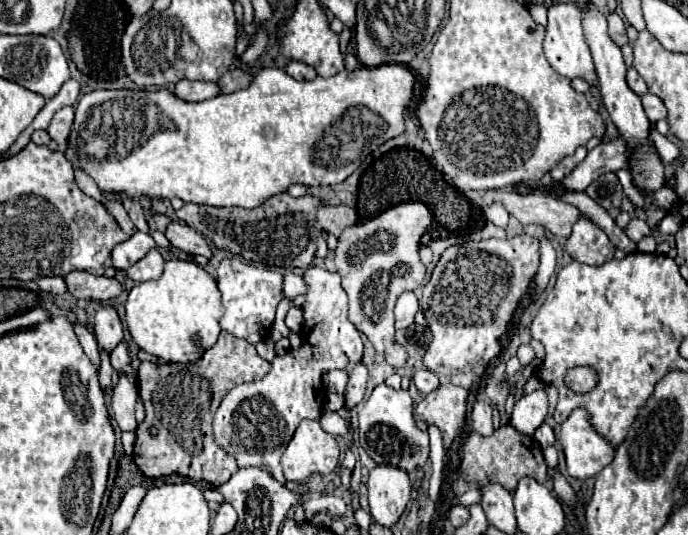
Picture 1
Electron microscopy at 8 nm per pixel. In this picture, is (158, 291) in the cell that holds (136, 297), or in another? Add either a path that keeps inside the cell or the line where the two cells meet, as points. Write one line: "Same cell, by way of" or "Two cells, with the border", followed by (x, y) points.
Same cell, by way of (147, 294)

